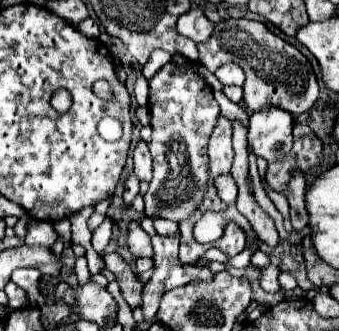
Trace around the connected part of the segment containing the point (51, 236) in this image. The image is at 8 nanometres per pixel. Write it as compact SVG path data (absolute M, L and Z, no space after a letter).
M32 222L28 226L28 234L24 238L26 244L38 244L38 246L46 246L52 248L57 240L57 233L54 232L50 222Z

